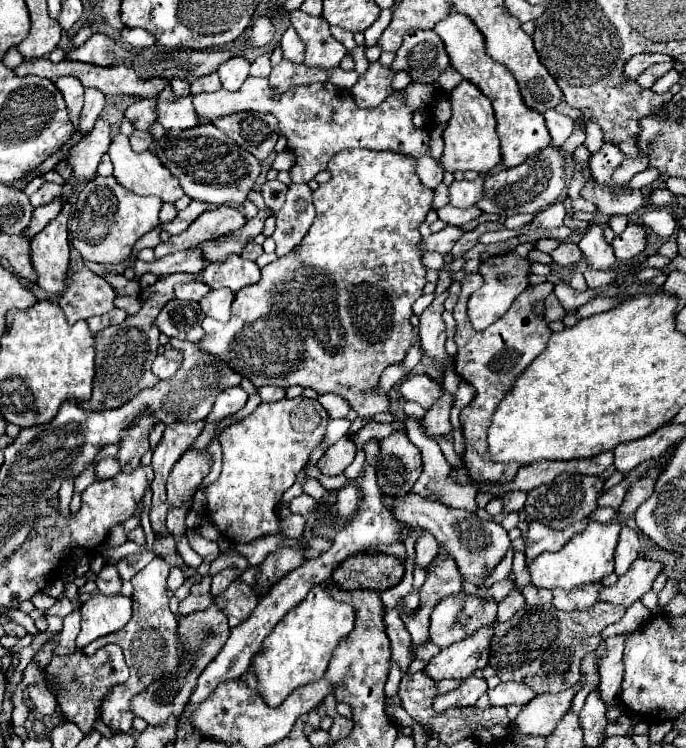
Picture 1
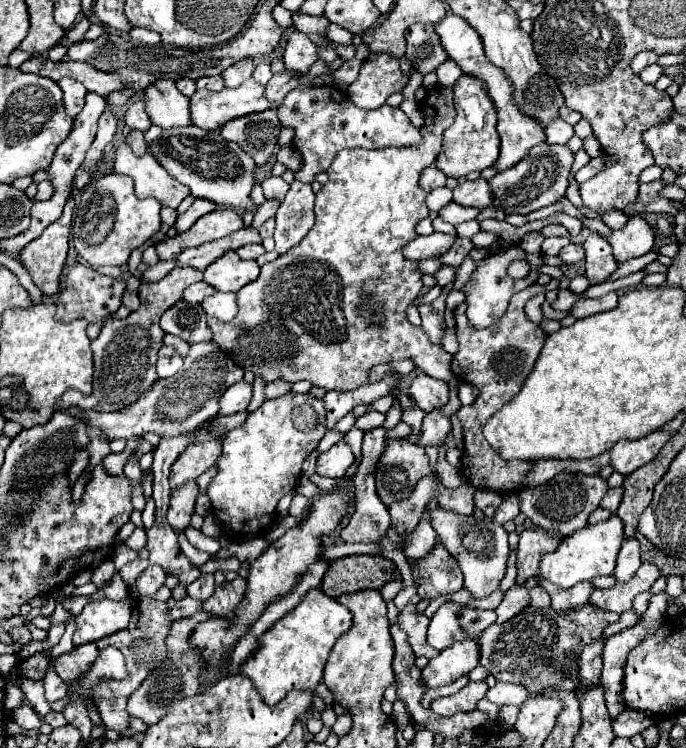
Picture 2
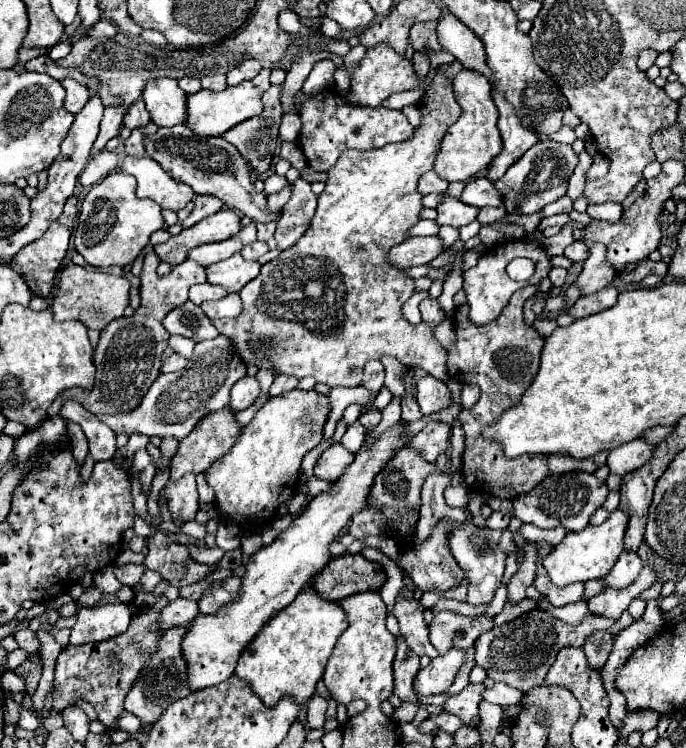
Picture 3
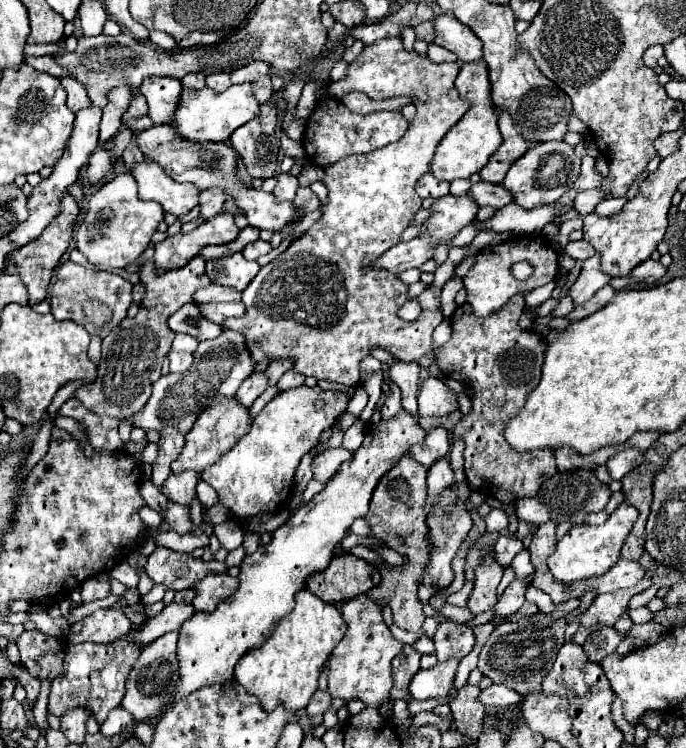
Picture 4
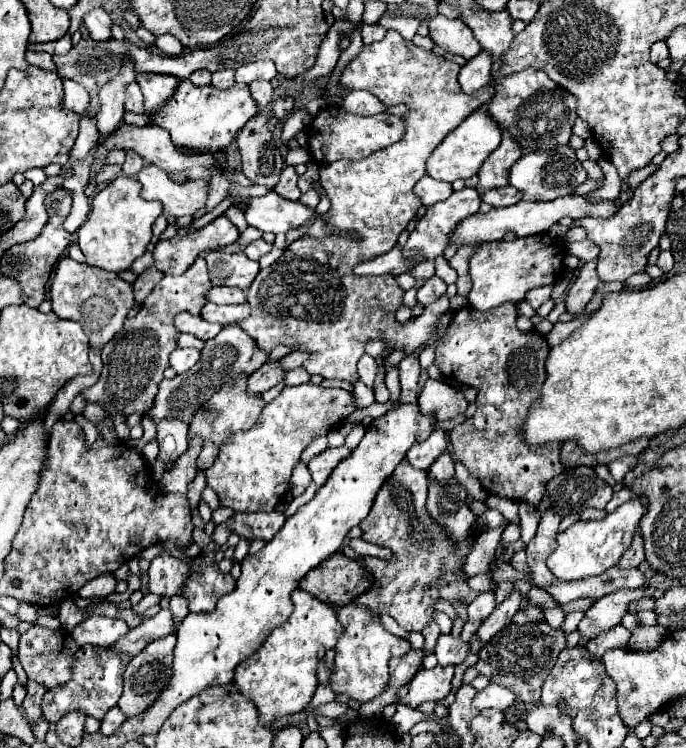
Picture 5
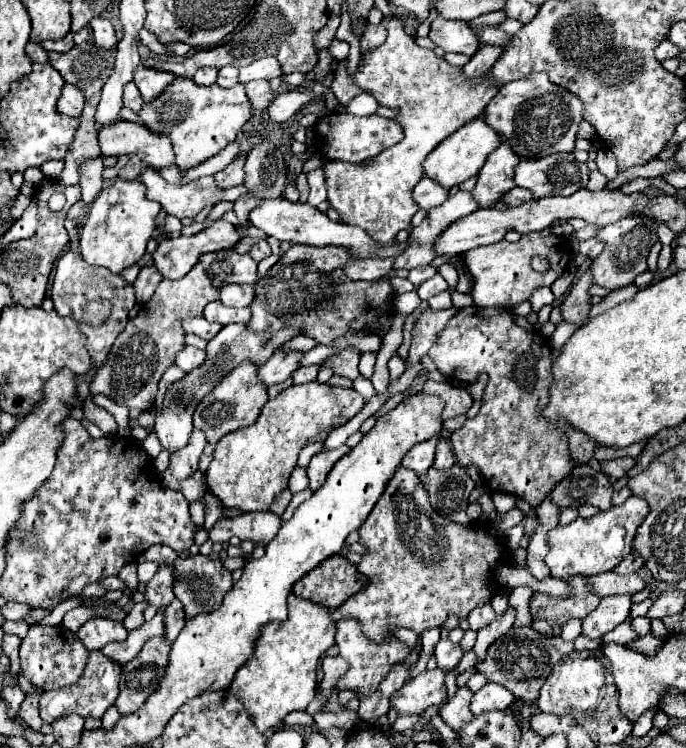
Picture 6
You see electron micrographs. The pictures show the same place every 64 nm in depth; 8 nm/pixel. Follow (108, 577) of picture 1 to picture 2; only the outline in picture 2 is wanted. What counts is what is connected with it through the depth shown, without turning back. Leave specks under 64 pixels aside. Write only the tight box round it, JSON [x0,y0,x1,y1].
[102,572,128,600]

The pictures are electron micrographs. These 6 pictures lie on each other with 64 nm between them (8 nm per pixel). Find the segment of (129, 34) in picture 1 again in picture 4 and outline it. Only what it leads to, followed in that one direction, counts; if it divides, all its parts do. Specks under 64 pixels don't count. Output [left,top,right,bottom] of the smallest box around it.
[148,32,176,50]

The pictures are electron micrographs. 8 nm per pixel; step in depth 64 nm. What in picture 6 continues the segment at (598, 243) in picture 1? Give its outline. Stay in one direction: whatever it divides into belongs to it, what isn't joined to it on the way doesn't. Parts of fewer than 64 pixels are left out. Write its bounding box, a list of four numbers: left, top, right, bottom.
[562,268,592,324]

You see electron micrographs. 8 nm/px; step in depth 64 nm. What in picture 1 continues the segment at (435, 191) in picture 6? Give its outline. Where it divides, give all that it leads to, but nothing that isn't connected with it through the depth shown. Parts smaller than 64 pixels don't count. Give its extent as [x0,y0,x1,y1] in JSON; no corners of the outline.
[194,76,442,188]

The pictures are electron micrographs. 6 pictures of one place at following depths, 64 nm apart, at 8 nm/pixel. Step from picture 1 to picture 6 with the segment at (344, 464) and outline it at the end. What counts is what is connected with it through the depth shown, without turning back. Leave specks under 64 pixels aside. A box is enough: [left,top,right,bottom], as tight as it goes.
[306,446,350,490]

